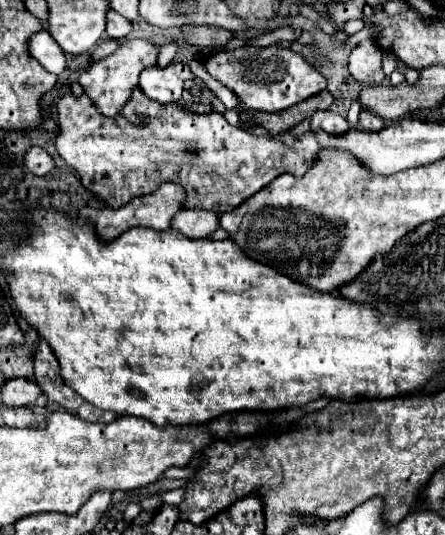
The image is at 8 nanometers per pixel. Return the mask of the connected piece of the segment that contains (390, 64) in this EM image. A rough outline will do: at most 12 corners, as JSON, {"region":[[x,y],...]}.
{"region":[[383,54],[383,72],[389,76],[395,68],[405,70],[393,54]]}

